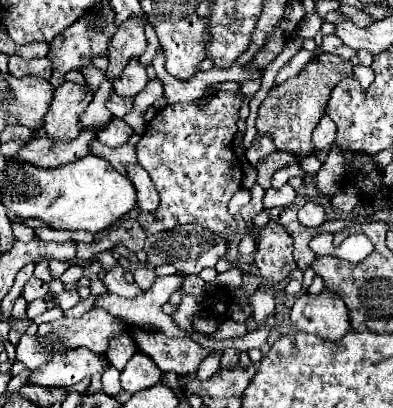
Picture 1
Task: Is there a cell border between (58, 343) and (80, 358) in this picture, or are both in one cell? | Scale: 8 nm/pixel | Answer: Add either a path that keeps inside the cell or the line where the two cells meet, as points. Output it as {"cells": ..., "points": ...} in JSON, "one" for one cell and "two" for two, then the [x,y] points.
{"cells":"two","points":[[31,371],[39,370],[44,364],[51,362],[54,356],[64,355],[64,352],[72,351],[76,348],[82,347],[95,353],[106,353]]}

